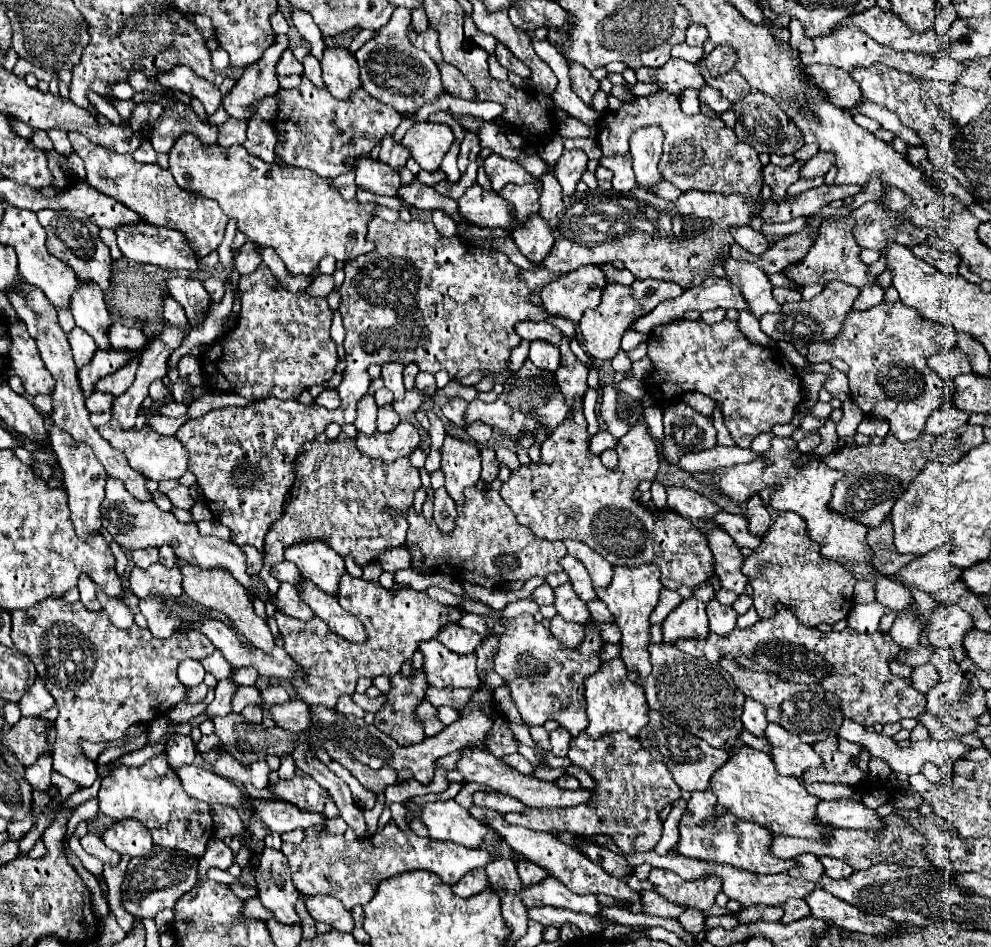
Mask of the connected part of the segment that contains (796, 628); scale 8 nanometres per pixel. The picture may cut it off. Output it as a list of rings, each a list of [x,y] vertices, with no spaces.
[[[783,604],[775,606],[773,618],[761,620],[751,628],[735,628],[727,636],[711,632],[707,640],[681,640],[677,648],[693,658],[705,658],[709,662],[719,662],[721,658],[735,660],[739,666],[755,672],[773,672],[785,682],[819,684],[825,692],[837,694],[845,718],[863,726],[915,718],[925,710],[925,696],[913,690],[909,680],[889,672],[889,660],[899,652],[899,646],[889,634],[861,634],[853,628],[823,634],[817,628],[803,626]]]

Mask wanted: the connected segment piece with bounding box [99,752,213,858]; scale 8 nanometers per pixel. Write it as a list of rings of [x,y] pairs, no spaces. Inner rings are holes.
[[[165,752],[149,758],[145,764],[137,768],[123,764],[117,766],[109,776],[101,780],[99,806],[101,812],[115,822],[135,818],[141,824],[145,824],[157,846],[185,850],[197,858],[205,854],[207,840],[213,836],[213,820],[209,804],[191,798],[183,790],[181,778],[177,778],[175,770],[167,762]]]

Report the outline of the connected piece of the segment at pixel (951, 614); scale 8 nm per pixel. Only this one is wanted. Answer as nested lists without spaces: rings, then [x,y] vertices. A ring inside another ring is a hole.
[[[941,604],[929,616],[929,642],[937,648],[951,648],[955,660],[961,662],[963,658],[967,658],[963,640],[973,628],[975,624],[969,614],[965,614],[965,610],[961,610],[959,606]]]

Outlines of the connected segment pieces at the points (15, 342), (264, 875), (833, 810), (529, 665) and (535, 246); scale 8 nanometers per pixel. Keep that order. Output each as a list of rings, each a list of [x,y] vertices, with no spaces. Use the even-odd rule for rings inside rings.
[[[9,320],[7,322],[7,334],[11,340],[9,348],[9,366],[13,372],[21,378],[25,394],[51,394],[53,392],[53,376],[41,362],[41,356],[37,354],[37,346],[33,338],[29,338],[27,326],[21,320]]]
[[[273,848],[263,850],[255,878],[259,886],[261,904],[273,912],[277,922],[281,924],[299,922],[299,916],[293,908],[295,900],[299,898],[299,892],[291,882],[291,870],[281,850]]]
[[[857,800],[819,802],[815,822],[831,828],[859,828],[859,830],[881,828],[881,818],[875,814],[875,810],[865,808]]]
[[[533,614],[499,618],[497,622],[505,626],[505,632],[499,634],[499,648],[493,656],[495,672],[505,678],[505,684],[511,688],[511,698],[517,704],[523,722],[527,726],[543,726],[547,720],[555,718],[571,732],[571,736],[583,732],[587,726],[585,676],[599,670],[593,654],[597,654],[597,650],[603,646],[603,640],[595,630],[595,622],[587,626],[585,646],[581,646],[581,650],[565,650],[565,646],[555,642],[553,634],[543,624],[535,622]]]
[[[539,214],[529,218],[523,228],[513,230],[511,238],[515,240],[519,252],[531,264],[541,264],[549,256],[553,242],[555,242],[553,230],[549,228],[549,224]]]

